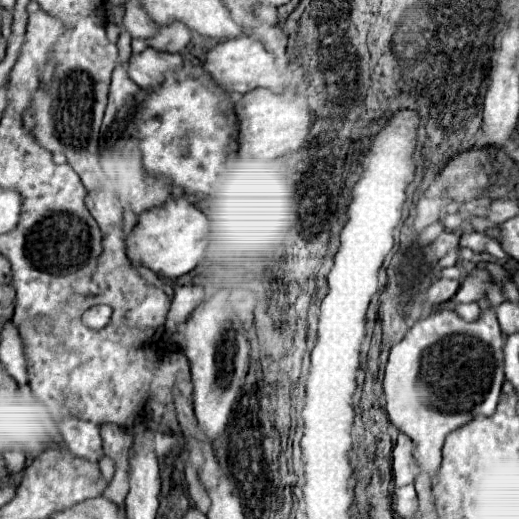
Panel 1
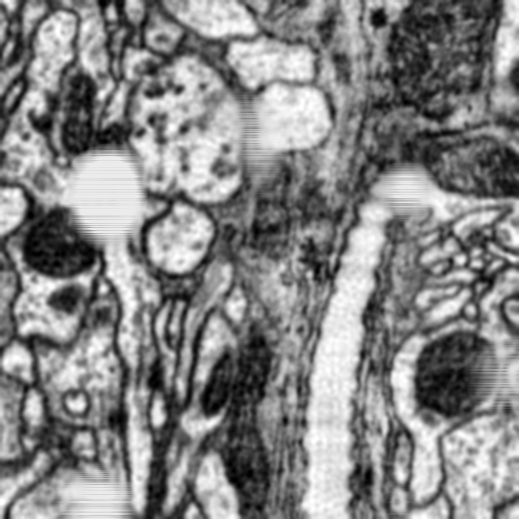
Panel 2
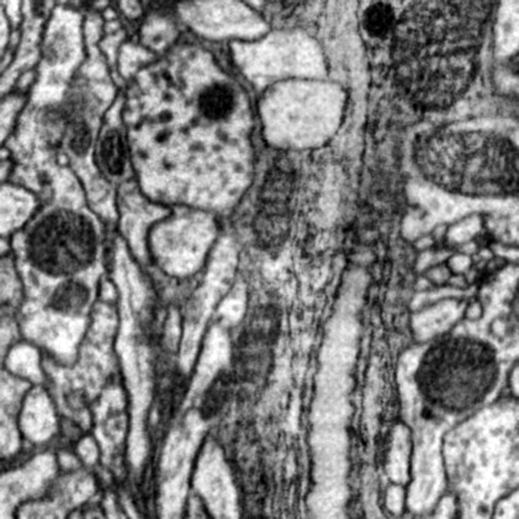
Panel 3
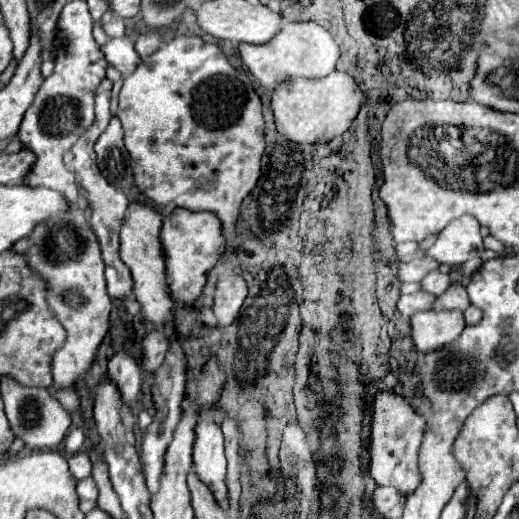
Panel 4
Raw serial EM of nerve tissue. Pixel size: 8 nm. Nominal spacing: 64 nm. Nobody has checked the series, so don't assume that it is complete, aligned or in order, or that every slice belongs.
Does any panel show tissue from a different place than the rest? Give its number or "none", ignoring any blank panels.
none

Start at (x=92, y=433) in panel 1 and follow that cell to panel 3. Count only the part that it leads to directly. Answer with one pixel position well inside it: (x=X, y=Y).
(x=86, y=449)

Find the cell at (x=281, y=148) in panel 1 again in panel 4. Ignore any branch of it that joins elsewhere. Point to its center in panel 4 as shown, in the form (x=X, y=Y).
(x=309, y=112)

